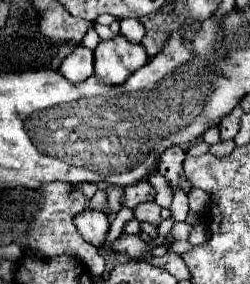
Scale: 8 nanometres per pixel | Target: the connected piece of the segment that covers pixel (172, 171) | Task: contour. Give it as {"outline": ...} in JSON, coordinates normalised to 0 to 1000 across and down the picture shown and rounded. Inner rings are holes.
{"outline":[[[688,514],[672,521],[648,549],[640,549],[640,577],[632,577],[632,606],[672,634],[680,662],[704,669],[736,669],[744,683],[760,676],[768,648],[752,648],[744,620],[736,620],[736,599],[728,599],[728,570],[744,556],[744,535],[720,521],[720,514]]]}

